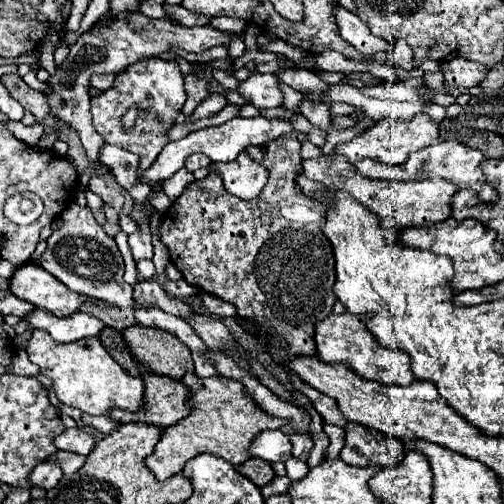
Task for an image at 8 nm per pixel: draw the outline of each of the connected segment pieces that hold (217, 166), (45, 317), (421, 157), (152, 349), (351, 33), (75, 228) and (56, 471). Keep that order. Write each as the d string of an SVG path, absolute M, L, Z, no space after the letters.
M238 155L230 163L210 163L210 171L218 173L224 187L240 199L254 199L268 179L268 171L248 155Z
M34 309L30 315L24 319L32 329L42 329L46 331L54 341L58 343L72 343L82 337L94 337L102 331L104 323L88 313L76 311L70 317L56 317L48 311Z
M442 141L442 143L434 143L430 147L424 147L422 151L410 153L408 161L392 167L392 165L384 165L378 161L370 161L370 159L362 159L358 161L354 167L358 169L360 175L368 177L368 179L396 179L396 181L420 181L420 179L432 179L432 177L442 177L450 183L454 183L456 189L472 189L484 203L494 203L498 199L496 191L486 183L484 173L480 171L480 161L484 159L484 155L476 149L470 149L458 141Z
M132 325L124 329L122 335L132 357L148 371L172 379L182 379L186 373L194 373L190 349L174 335L142 325Z
M336 5L334 7L334 17L340 29L342 39L346 39L350 45L354 45L358 51L366 53L366 55L374 55L376 51L386 51L392 53L392 45L386 43L384 39L374 37L368 27L360 21L358 15L354 15L352 11L348 11L346 7Z
M72 203L68 211L62 213L62 221L64 221L62 229L50 235L40 265L76 293L104 301L106 305L132 309L134 307L132 287L122 279L124 261L116 241L102 231L102 227L98 225L98 221L94 219L88 207L80 207Z
M42 461L40 465L36 465L34 471L28 475L28 481L32 483L32 487L40 487L44 491L50 491L52 487L56 487L60 479L62 479L62 469L56 463L48 463L48 461Z

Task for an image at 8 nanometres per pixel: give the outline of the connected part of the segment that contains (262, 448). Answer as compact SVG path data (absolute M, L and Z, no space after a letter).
M264 431L254 437L248 451L252 457L262 457L268 463L272 463L272 461L286 461L292 455L290 449L292 449L290 439L282 431Z

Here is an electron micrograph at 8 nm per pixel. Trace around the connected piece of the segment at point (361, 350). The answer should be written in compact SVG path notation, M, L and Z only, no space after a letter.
M342 313L342 315L328 315L320 323L316 323L316 349L318 357L324 363L342 363L348 365L358 377L378 381L378 383L392 383L392 385L410 385L414 381L410 357L400 349L390 349L380 345L366 329L362 315Z

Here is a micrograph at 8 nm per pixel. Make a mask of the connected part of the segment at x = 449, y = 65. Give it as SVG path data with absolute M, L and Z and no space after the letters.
M456 57L450 61L444 61L440 65L440 71L444 75L444 89L446 91L464 91L474 85L478 85L484 75L488 73L488 67Z

